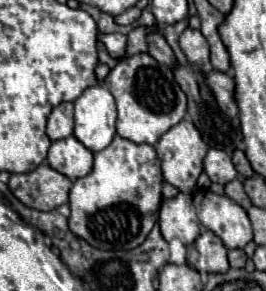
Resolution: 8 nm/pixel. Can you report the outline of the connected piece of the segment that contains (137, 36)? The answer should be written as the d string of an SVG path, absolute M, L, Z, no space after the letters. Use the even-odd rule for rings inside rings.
M140 27L134 29L128 35L128 47L126 47L126 55L136 55L136 53L144 53L146 51L146 35L150 33L150 29Z

